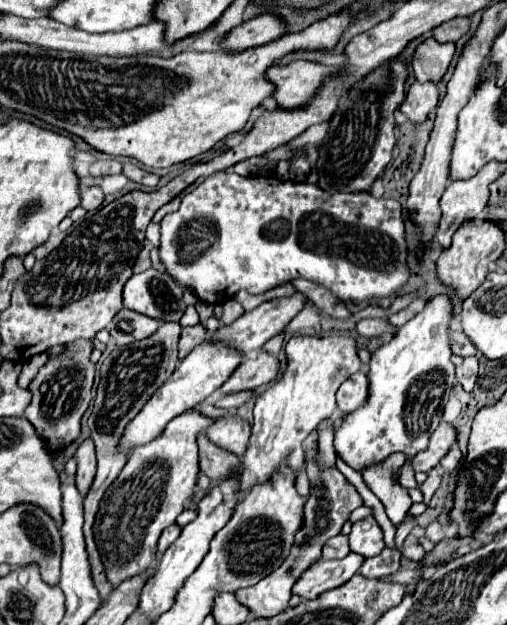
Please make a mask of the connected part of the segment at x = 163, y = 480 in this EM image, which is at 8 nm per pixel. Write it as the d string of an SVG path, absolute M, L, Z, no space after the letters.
M185 411L173 419L157 439L135 447L115 483L105 491L95 515L93 535L113 587L157 565L155 551L161 531L175 523L183 511L183 503L193 495L199 475L197 433L209 425L211 419L199 411Z

